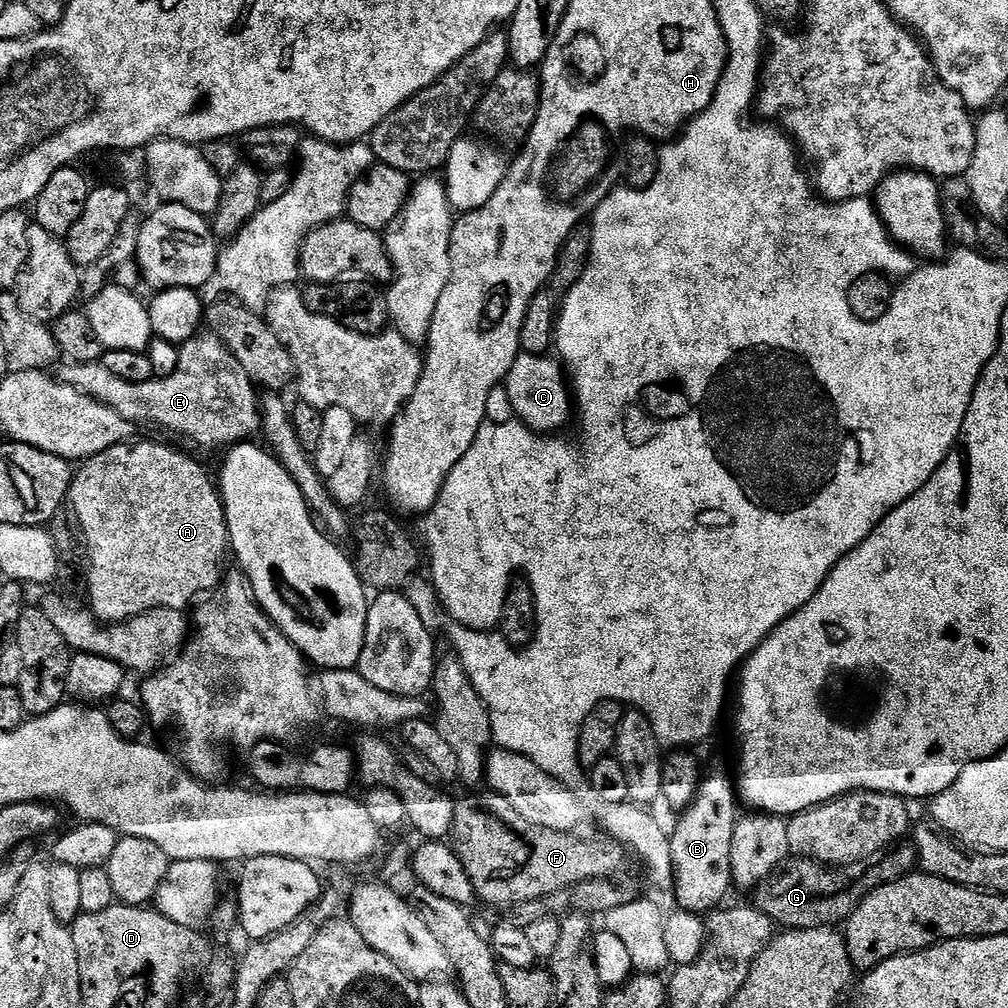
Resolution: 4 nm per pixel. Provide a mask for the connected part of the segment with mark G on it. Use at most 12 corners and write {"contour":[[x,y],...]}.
{"contour":[[893,844],[863,870],[796,858],[755,889],[784,930],[843,925],[917,868]]}

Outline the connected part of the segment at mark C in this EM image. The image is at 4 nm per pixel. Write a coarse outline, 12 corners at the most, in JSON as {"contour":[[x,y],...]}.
{"contour":[[544,356],[516,357],[506,404],[533,432],[572,416],[564,372]]}

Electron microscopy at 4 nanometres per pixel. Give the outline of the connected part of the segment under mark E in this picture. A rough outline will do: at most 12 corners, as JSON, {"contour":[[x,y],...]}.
{"contour":[[217,336],[146,382],[58,376],[134,426],[224,450],[261,431],[258,388]]}

